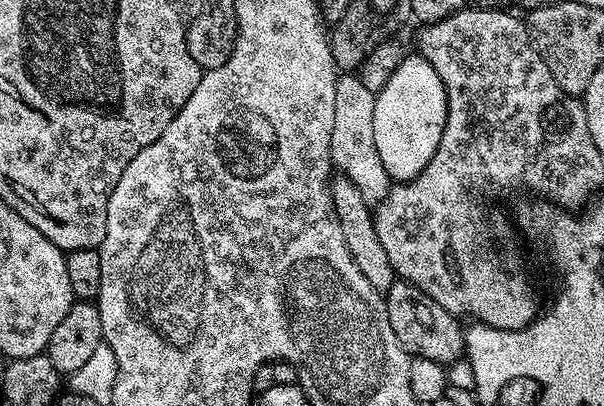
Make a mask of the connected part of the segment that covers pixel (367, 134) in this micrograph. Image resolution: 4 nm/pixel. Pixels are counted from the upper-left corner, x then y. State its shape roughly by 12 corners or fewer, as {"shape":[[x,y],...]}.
{"shape":[[337,79],[332,165],[372,206],[393,181],[373,142],[375,93]]}

